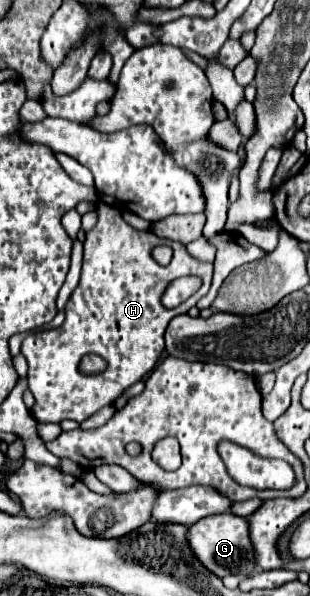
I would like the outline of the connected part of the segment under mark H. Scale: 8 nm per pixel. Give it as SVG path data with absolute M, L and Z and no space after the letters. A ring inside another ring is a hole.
M100 203L96 210L98 227L86 233L82 277L66 305L64 325L50 331L30 333L21 346L21 353L28 363L28 385L36 399L32 413L40 423L60 423L64 419L82 423L104 405L114 403L126 387L134 385L154 369L164 351L164 331L170 319L188 313L188 309L210 289L212 265L190 257L182 243L160 239L152 231L130 227L118 209L106 207L104 203ZM162 243L174 249L174 257L166 267L152 259L152 249ZM184 275L200 277L202 287L180 307L166 309L162 305L166 287ZM86 353L100 355L108 363L108 369L100 375L80 373L78 363Z

